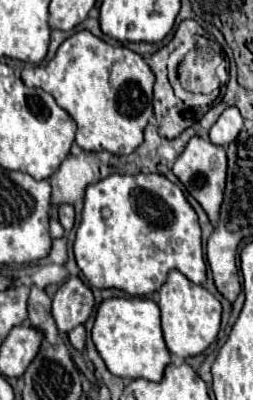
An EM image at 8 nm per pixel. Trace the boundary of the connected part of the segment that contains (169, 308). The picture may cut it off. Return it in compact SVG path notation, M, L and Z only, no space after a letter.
M171 271L163 287L159 289L159 309L161 309L161 323L163 323L163 337L167 349L181 357L193 357L203 353L219 333L221 323L221 303L213 297L203 285L191 283L183 273Z

